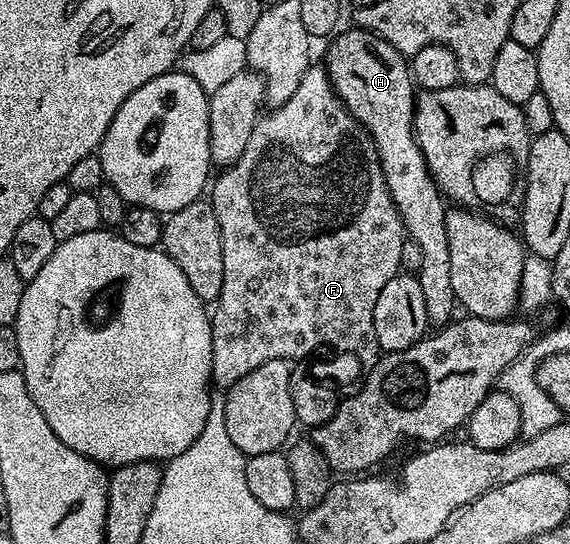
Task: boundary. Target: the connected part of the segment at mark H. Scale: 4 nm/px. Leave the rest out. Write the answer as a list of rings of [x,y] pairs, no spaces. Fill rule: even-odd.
[[[341,30],[331,40],[333,43],[328,47],[328,56],[322,60],[322,66],[328,72],[328,80],[336,90],[336,96],[344,102],[348,112],[368,130],[369,137],[374,141],[382,165],[382,173],[386,177],[386,185],[390,189],[390,195],[398,209],[400,219],[404,222],[407,238],[413,239],[418,249],[422,249],[422,265],[418,278],[422,285],[422,298],[426,301],[426,317],[433,328],[446,327],[453,322],[457,314],[455,311],[458,311],[454,285],[450,281],[450,245],[446,241],[446,217],[444,216],[446,200],[436,188],[434,177],[422,157],[422,149],[416,140],[416,128],[412,126],[412,114],[418,106],[418,101],[417,98],[415,100],[412,97],[414,84],[410,63],[398,49],[394,49],[394,45],[382,41],[382,37],[369,31],[351,30]]]

